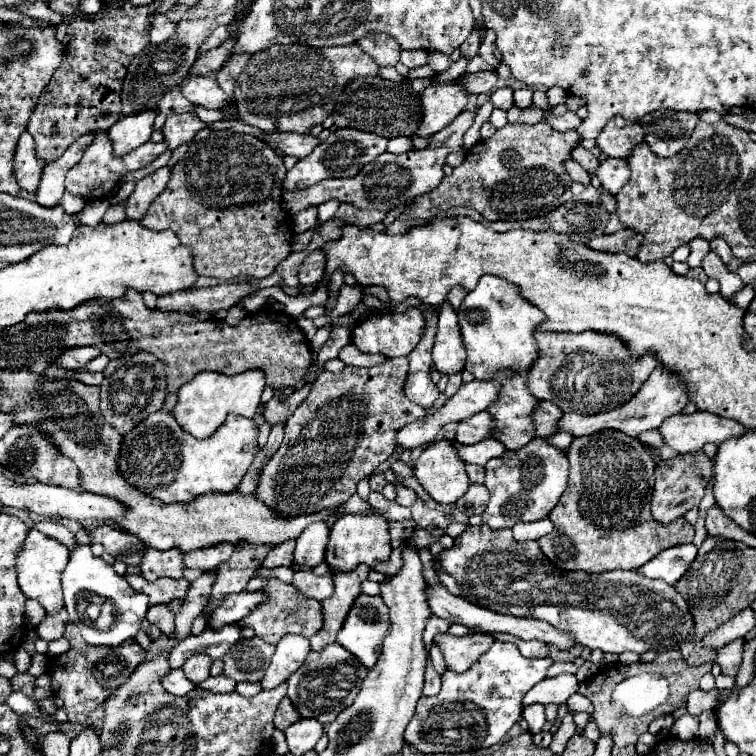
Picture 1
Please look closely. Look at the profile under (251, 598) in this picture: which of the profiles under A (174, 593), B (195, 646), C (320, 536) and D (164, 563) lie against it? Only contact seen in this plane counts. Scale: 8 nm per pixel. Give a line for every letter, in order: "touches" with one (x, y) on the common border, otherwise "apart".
A: apart
B: touches (222, 627)
C: apart
D: apart

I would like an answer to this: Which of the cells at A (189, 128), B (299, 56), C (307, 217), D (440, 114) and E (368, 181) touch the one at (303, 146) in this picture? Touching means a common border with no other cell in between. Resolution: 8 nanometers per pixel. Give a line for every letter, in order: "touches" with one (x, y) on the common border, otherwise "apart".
A: apart
B: touches (289, 132)
C: apart
D: apart
E: apart

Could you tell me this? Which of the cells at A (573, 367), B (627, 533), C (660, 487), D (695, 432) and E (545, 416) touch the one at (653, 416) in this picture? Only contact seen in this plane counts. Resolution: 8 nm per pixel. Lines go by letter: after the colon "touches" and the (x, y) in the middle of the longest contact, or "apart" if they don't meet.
A: touches (618, 405)
B: touches (608, 429)
C: apart
D: touches (667, 418)
E: touches (559, 422)

